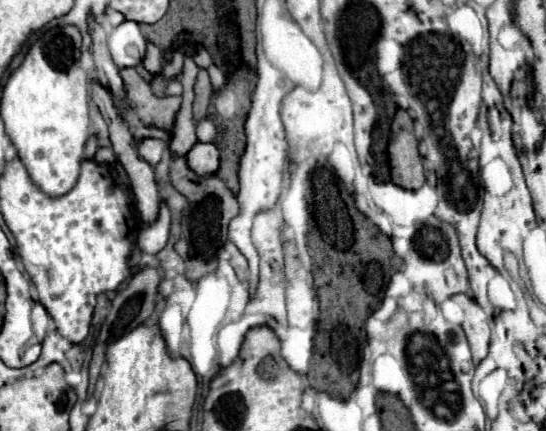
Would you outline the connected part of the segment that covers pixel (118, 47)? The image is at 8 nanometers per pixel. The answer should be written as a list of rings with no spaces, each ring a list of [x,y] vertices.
[[[125,20],[121,22],[109,36],[109,52],[117,68],[137,66],[145,58],[147,40],[137,22]]]

